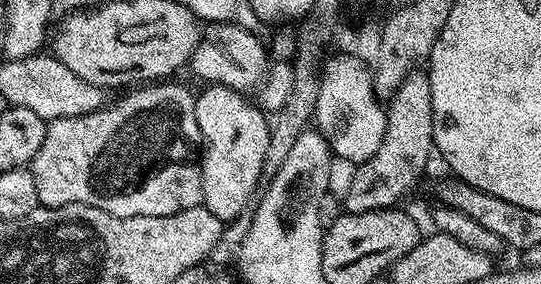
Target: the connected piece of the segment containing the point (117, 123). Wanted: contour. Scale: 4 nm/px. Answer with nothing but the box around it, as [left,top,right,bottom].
[31,81,203,219]

